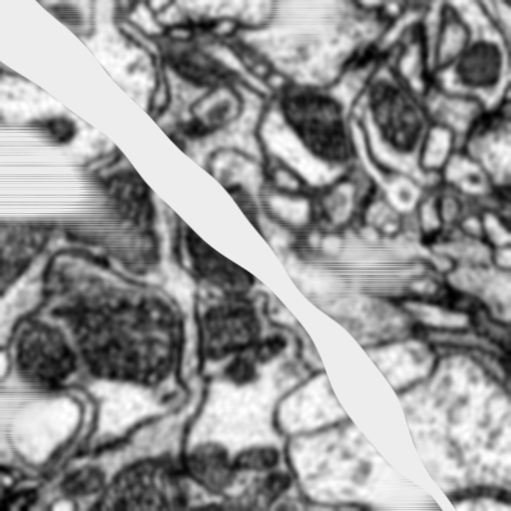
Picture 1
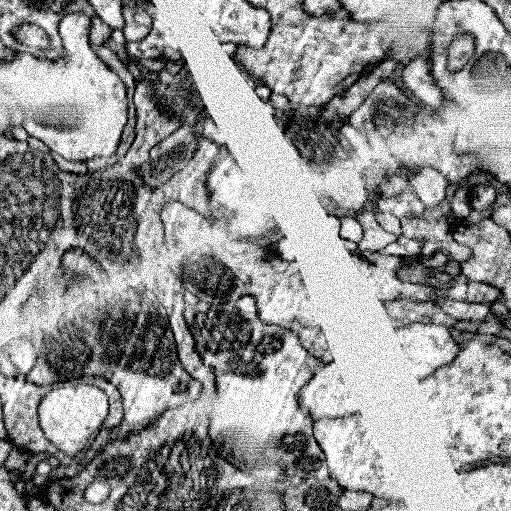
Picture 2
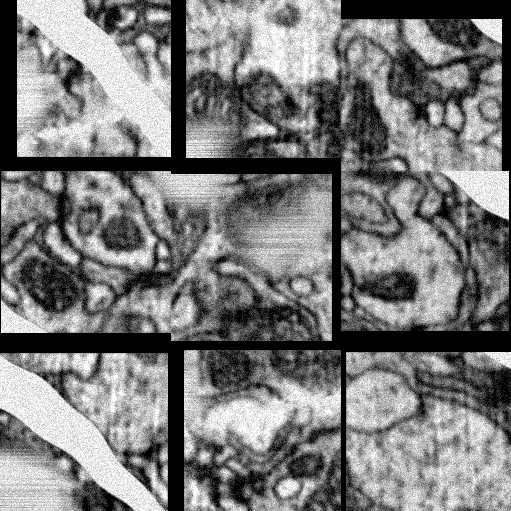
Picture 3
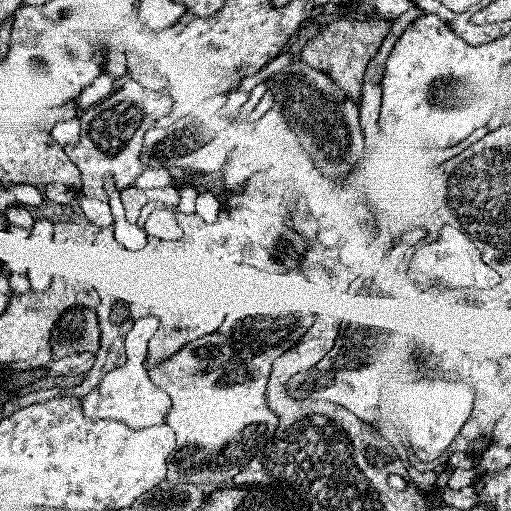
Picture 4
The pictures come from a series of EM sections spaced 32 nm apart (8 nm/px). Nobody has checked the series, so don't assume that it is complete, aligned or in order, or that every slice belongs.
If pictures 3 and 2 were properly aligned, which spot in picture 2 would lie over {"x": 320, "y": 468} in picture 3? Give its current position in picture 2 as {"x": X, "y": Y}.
{"x": 131, "y": 470}

